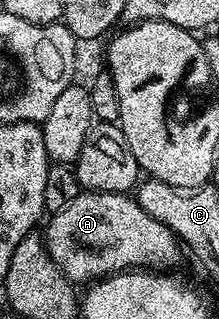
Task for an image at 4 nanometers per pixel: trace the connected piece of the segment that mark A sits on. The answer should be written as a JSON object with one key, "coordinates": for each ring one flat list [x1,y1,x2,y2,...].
{"coordinates":[[81,191,80,197,66,210,51,213,48,229,42,235,48,246,50,258,64,271,64,275,73,282,95,282,106,276,115,276,118,272,129,270,172,270,180,260,181,241,158,218,150,218,146,210,131,195,123,192]]}

